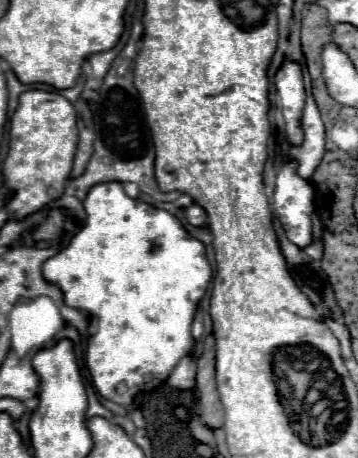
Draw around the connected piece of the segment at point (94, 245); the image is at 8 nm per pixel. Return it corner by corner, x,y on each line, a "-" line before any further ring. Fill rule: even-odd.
107,182
107,184
97,184
89,190
87,198
83,200
83,208
87,212
87,218
85,218
85,226
73,236
73,240
69,242
67,248
63,248
59,254
55,254
53,258
49,258
45,264
43,264
43,274
49,282
55,282
63,294
65,294
65,302
73,308
79,308
79,310
85,310
89,312
91,316
95,316
99,320
97,324
97,332
89,338
89,348
87,348
87,366
89,366
89,372
91,372
91,378
93,378
93,384
97,386
99,394
115,404
121,404
121,406
131,406
133,404
133,398
139,394
139,392
147,392
147,390
153,390
157,388
159,384
163,384
167,380
167,376
173,372
173,368
177,366
177,362
193,350
195,342
193,342
193,336
191,336
191,324
195,320
195,314
197,314
197,308
207,292
207,286
211,282
211,266
209,266
209,260
207,260
207,254
205,254
205,246
203,242
191,238
187,234
187,230
181,226
181,222
165,212
165,210
159,210
151,204
145,204
145,202
139,202
139,200
133,200
125,194
123,190
123,184
121,182

